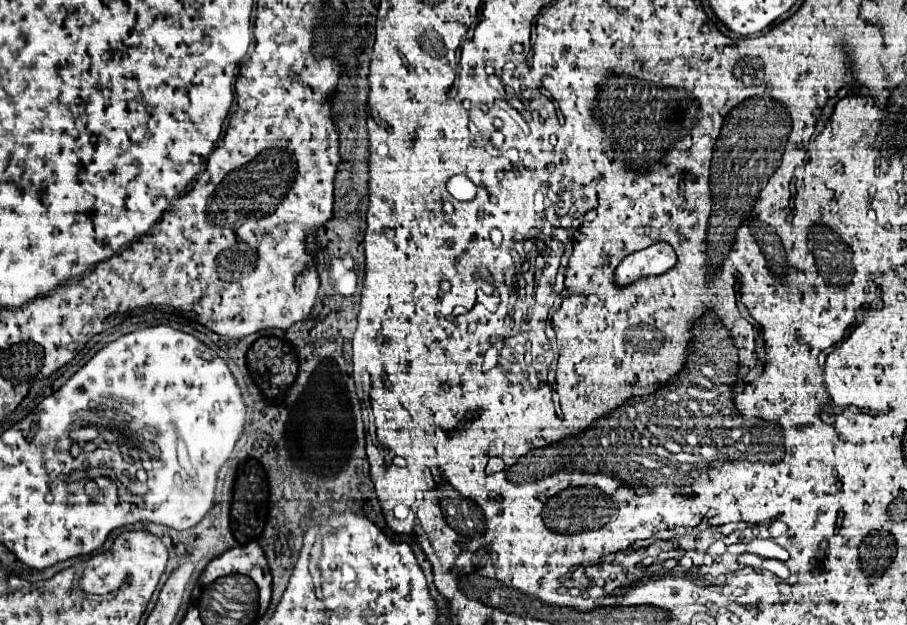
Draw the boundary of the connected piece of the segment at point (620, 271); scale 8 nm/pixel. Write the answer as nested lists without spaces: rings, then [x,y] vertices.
[[[657,242],[641,250],[629,254],[615,270],[615,282],[619,286],[629,286],[633,280],[643,276],[659,276],[673,268],[677,256],[673,254],[671,246],[665,242]]]

